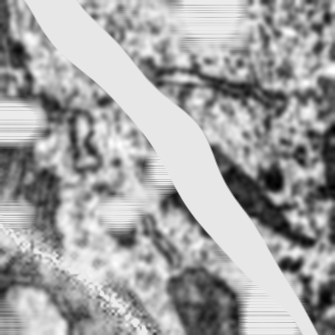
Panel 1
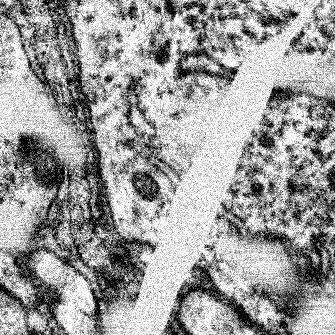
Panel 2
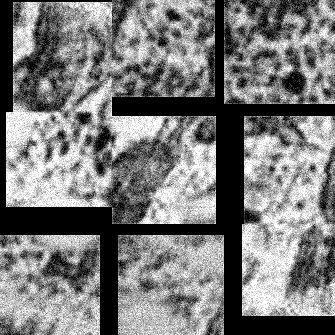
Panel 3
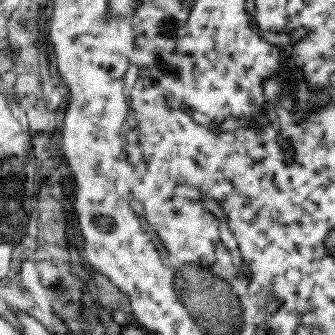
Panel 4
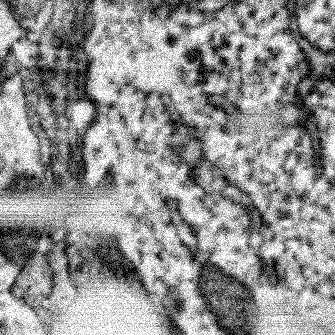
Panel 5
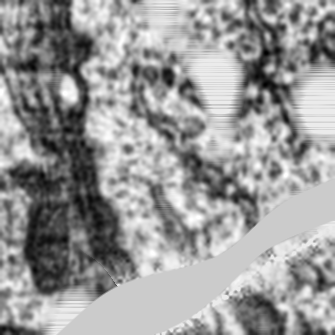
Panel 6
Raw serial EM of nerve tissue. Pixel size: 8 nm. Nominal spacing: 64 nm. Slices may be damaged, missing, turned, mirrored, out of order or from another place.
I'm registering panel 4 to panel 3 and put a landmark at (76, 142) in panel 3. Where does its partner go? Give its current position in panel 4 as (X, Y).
(178, 52)

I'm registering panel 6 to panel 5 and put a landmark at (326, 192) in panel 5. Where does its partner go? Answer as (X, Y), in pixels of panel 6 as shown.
(308, 177)

